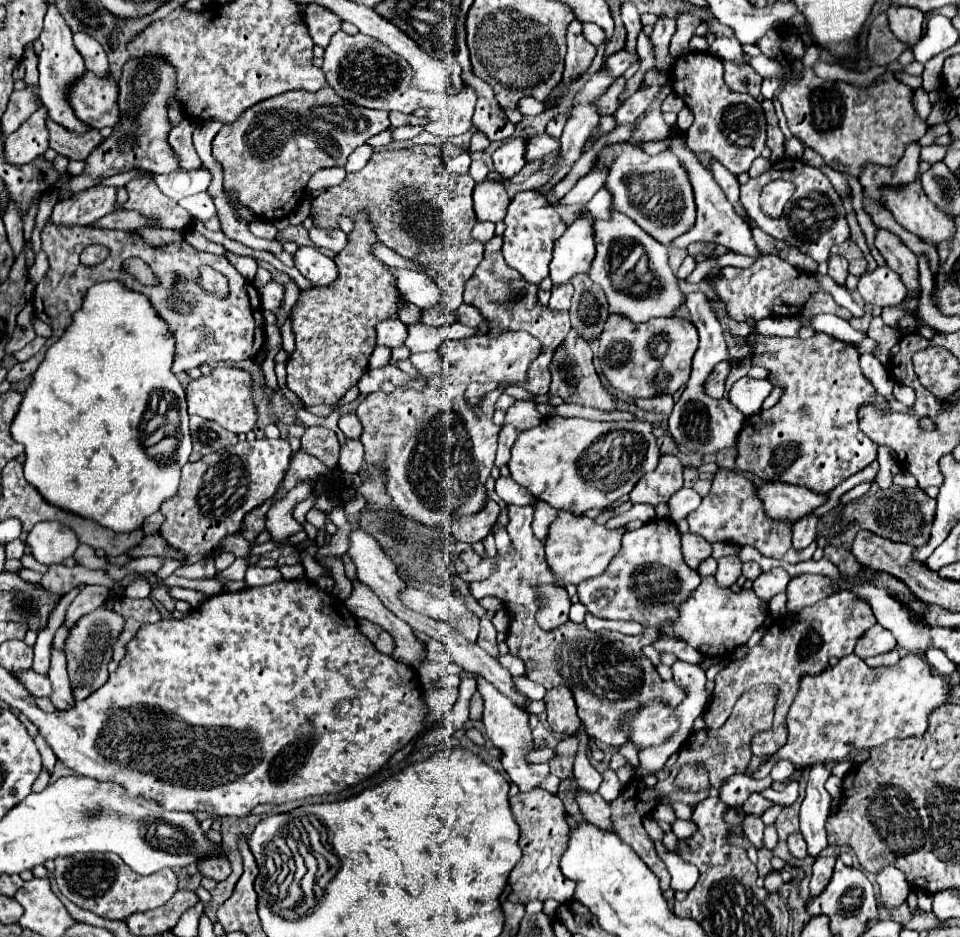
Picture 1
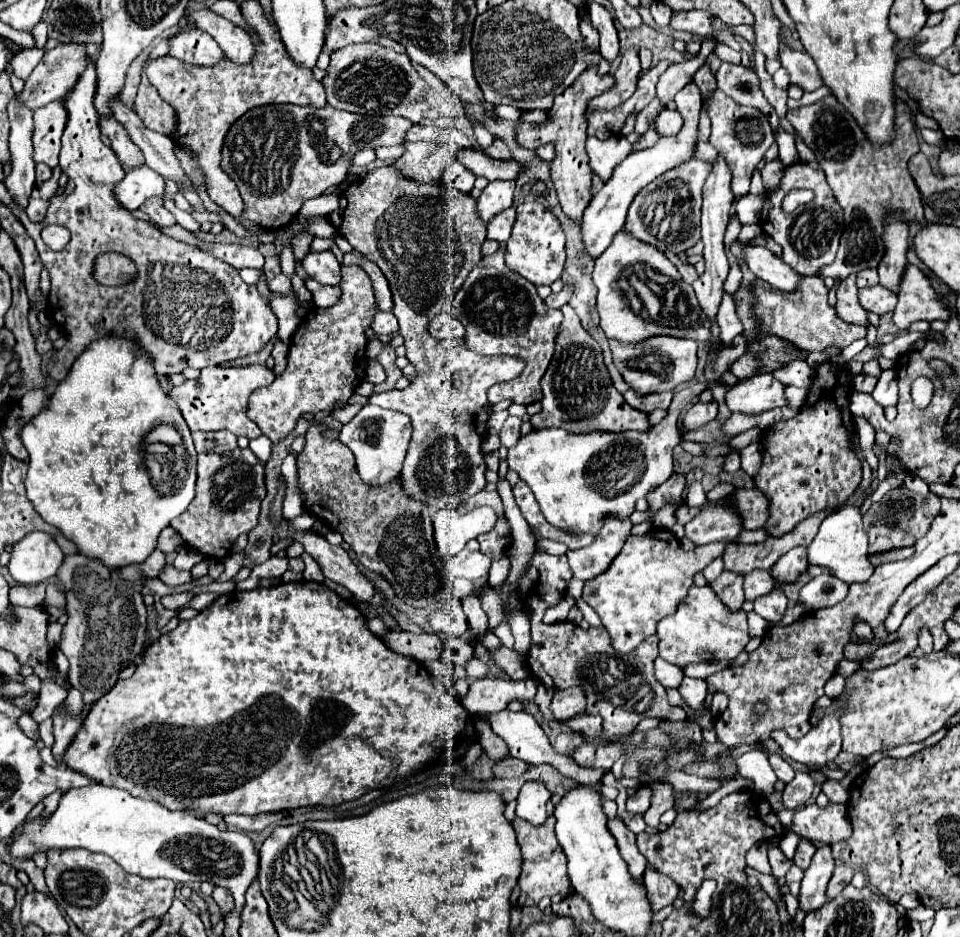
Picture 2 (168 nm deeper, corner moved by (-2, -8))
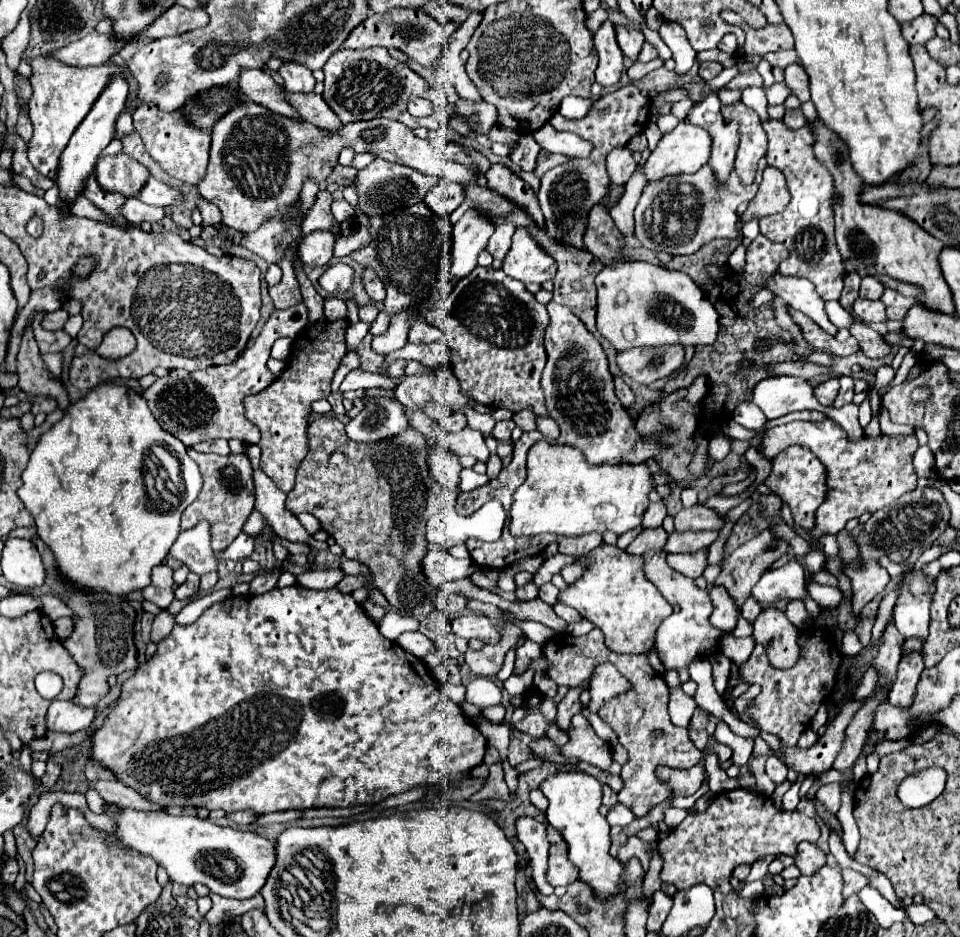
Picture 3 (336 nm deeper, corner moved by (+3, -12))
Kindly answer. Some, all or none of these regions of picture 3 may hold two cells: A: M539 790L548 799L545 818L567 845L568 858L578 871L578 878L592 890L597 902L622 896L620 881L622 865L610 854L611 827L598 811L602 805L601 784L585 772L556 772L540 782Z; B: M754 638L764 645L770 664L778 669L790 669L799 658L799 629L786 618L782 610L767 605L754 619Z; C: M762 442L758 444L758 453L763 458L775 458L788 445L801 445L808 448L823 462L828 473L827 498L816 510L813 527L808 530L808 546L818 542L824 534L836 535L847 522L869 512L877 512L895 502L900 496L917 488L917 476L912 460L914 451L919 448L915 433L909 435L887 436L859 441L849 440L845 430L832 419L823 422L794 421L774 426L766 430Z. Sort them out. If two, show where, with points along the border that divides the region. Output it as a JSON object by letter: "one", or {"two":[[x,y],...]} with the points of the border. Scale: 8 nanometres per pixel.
{"A":"one","B":"one","C":"one"}

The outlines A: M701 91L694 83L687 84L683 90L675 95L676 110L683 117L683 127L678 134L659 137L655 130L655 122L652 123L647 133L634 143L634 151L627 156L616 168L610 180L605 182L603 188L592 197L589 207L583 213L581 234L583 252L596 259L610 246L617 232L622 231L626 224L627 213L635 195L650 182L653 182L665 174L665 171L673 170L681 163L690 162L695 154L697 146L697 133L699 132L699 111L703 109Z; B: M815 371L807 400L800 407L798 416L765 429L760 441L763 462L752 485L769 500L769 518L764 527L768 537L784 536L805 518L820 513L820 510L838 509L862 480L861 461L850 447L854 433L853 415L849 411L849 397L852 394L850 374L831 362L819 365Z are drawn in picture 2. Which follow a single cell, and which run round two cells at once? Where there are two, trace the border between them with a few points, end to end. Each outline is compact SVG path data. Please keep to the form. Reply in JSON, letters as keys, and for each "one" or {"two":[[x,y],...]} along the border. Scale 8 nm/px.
{"A":{"two":[[660,137],[652,145],[634,151]]},"B":"one"}

